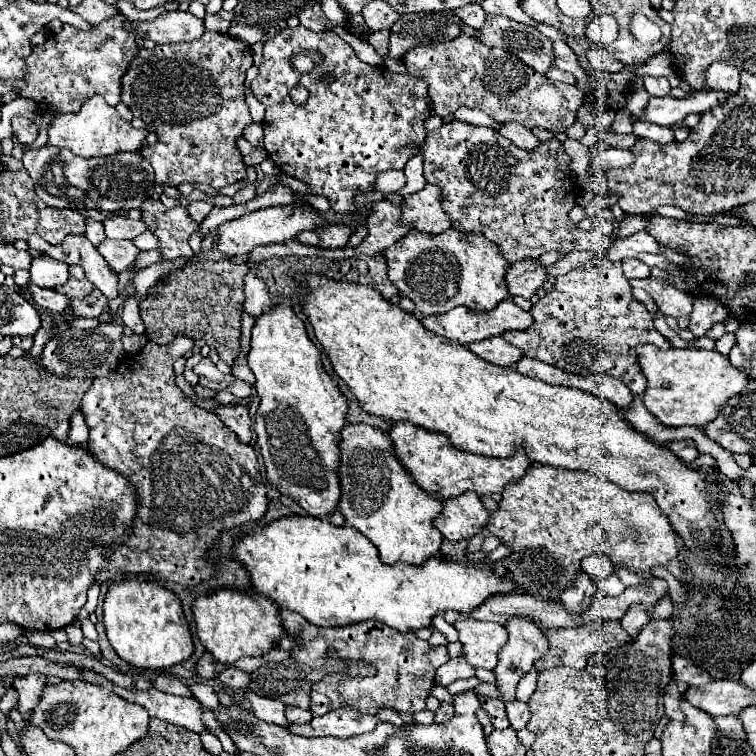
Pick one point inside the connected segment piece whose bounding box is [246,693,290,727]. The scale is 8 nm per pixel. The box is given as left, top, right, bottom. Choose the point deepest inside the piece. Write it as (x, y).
(266, 709)

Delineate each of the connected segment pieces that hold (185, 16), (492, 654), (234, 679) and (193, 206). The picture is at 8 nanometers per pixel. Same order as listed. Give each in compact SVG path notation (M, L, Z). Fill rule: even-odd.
M168 11L154 21L134 21L126 29L134 35L150 37L154 43L182 43L200 39L204 33L204 21L190 11Z
M458 617L454 623L458 641L462 643L462 655L476 669L494 669L498 651L508 641L508 631L498 623L476 621L472 617Z
M226 667L224 671L216 673L216 679L220 679L226 687L234 687L234 689L244 689L248 685L248 673L234 667Z
M190 201L190 205L188 205L188 213L190 213L192 219L196 219L198 223L202 223L202 221L206 219L206 215L210 213L212 207L214 207L214 205L208 203L208 201Z

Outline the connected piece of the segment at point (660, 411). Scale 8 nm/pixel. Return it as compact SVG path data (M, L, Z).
M648 343L638 347L638 363L648 381L642 401L646 409L668 427L704 427L718 415L718 407L724 405L726 399L740 393L748 385L748 373L734 367L728 357L718 351L692 347L662 351Z

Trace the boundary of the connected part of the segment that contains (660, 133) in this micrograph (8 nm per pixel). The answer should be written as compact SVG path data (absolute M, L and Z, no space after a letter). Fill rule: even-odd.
M634 121L634 133L642 139L650 139L656 143L672 143L674 141L672 127L660 127L660 125L652 125L648 121Z

